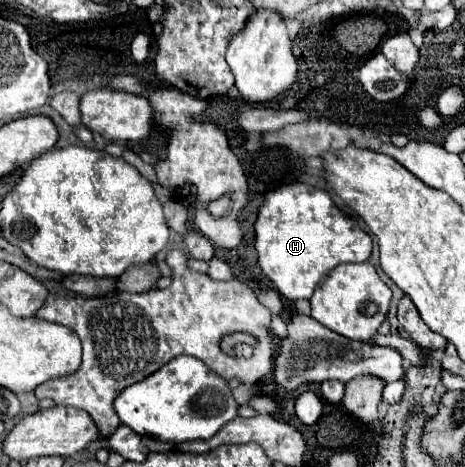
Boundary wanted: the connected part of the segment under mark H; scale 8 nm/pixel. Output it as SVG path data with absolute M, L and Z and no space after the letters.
M292 182L284 184L277 190L271 190L265 196L263 206L259 208L255 220L255 250L263 274L275 284L277 292L287 300L301 300L301 298L311 298L321 278L327 276L327 272L333 270L337 264L365 262L371 256L371 236L363 232L355 220L351 220L341 212L325 190L301 182Z

